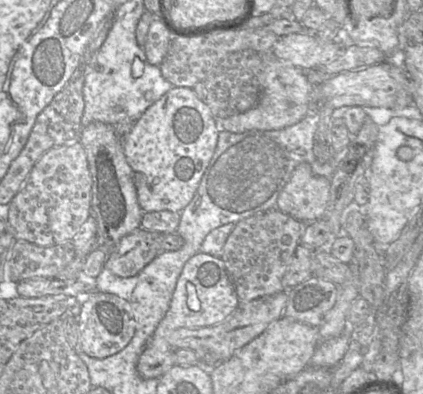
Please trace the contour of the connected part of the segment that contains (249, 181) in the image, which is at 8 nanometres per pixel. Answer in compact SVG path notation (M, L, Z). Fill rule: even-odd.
M309 112L298 123L286 128L269 131L250 130L244 133L231 133L220 130L213 157L207 166L191 202L180 212L180 223L176 233L184 240L183 249L191 255L198 252L221 258L223 247L235 224L259 212L277 209L277 199L289 181L294 169L302 162L311 165L315 174L329 181L336 169L336 156L330 162L320 163L313 152L314 136L318 128L317 113Z

